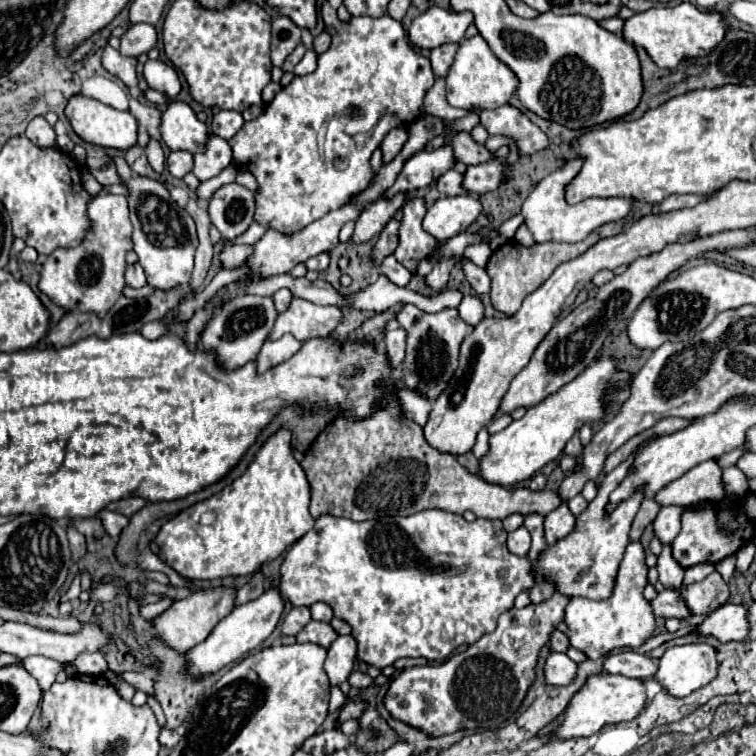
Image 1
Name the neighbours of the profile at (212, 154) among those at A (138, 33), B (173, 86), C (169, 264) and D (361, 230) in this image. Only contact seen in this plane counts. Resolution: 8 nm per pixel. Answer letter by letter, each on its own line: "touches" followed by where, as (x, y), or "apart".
A: apart
B: apart
C: apart
D: apart

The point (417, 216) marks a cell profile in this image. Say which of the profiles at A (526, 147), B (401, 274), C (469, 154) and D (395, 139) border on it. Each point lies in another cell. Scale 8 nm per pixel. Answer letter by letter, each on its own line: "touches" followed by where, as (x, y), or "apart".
A: apart
B: touches (402, 264)
C: apart
D: apart

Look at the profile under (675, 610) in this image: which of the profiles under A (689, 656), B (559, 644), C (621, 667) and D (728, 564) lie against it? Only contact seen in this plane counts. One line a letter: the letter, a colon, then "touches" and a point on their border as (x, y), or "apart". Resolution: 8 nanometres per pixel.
A: apart
B: apart
C: apart
D: apart

